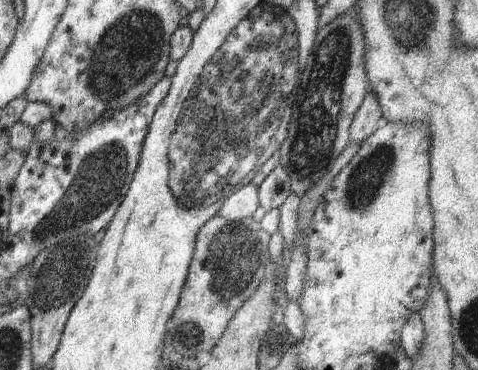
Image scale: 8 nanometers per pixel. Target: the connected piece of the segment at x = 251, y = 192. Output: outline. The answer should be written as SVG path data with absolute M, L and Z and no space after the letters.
M251 182L249 185L237 190L237 193L234 193L232 197L225 202L219 214L228 222L243 221L244 219L251 219L259 206L259 186Z

